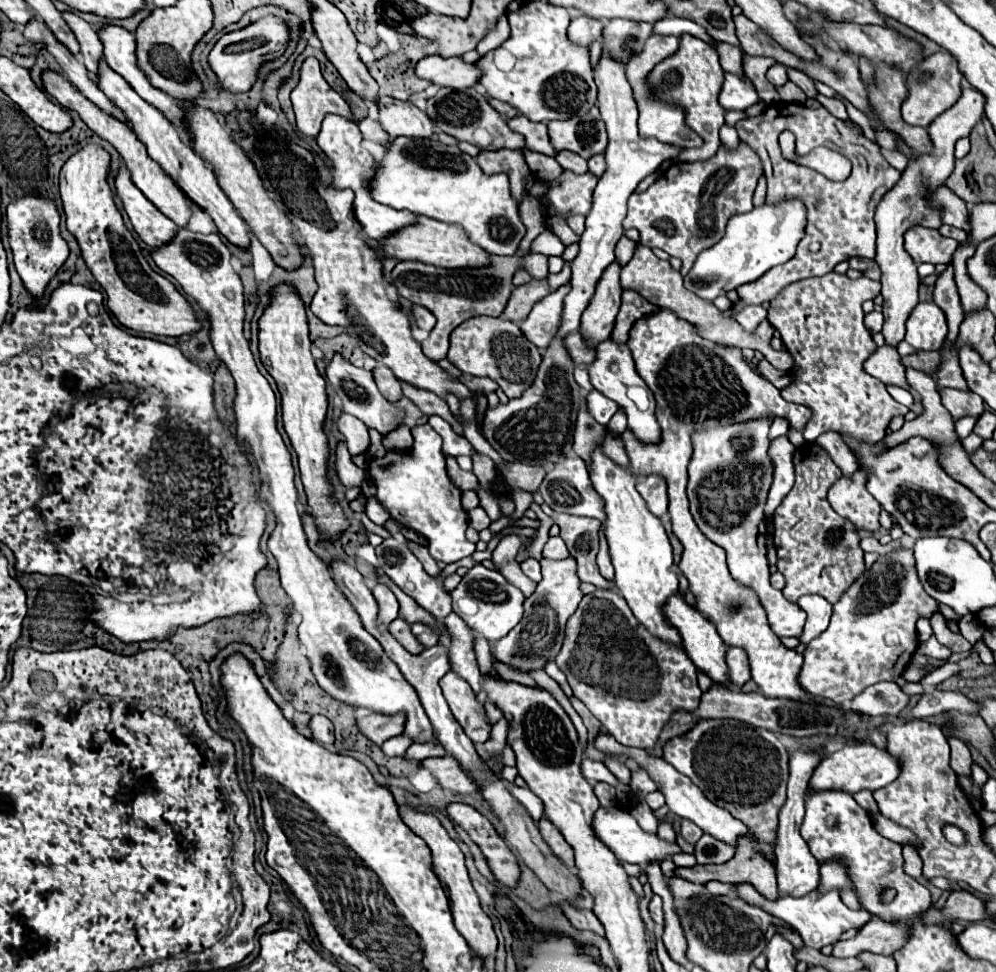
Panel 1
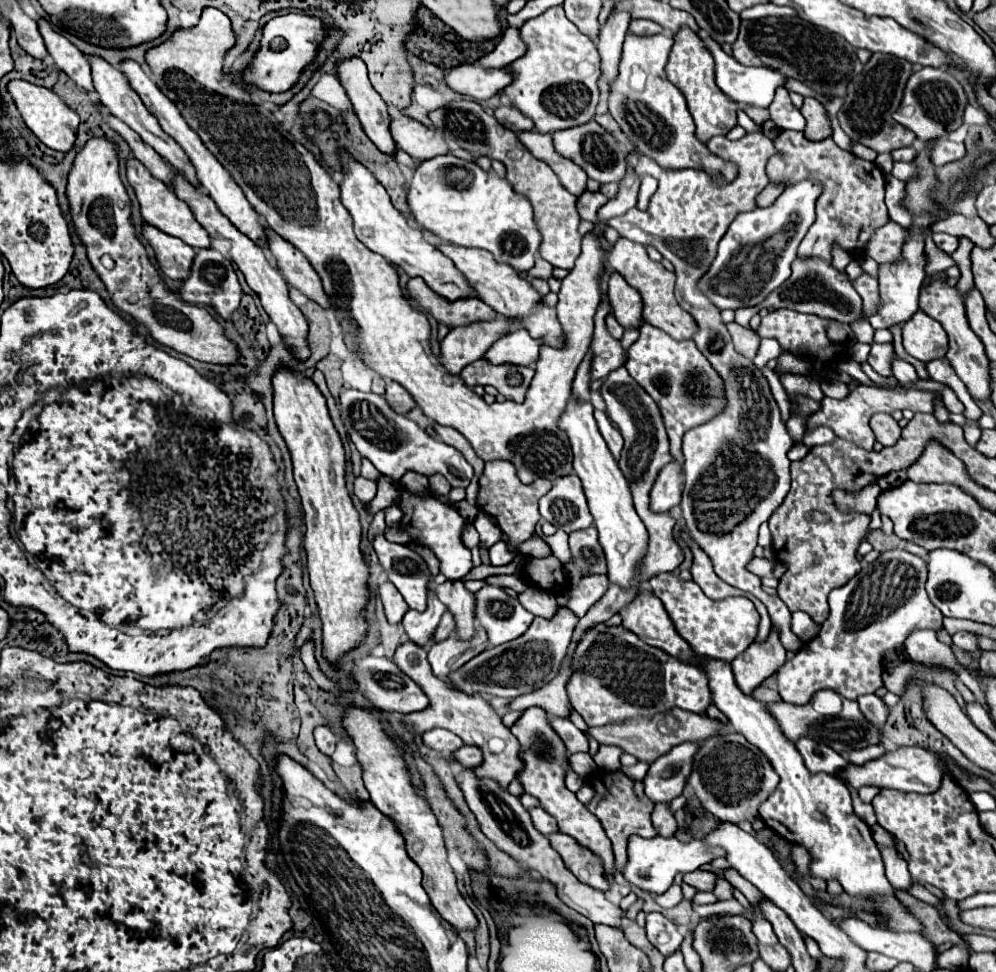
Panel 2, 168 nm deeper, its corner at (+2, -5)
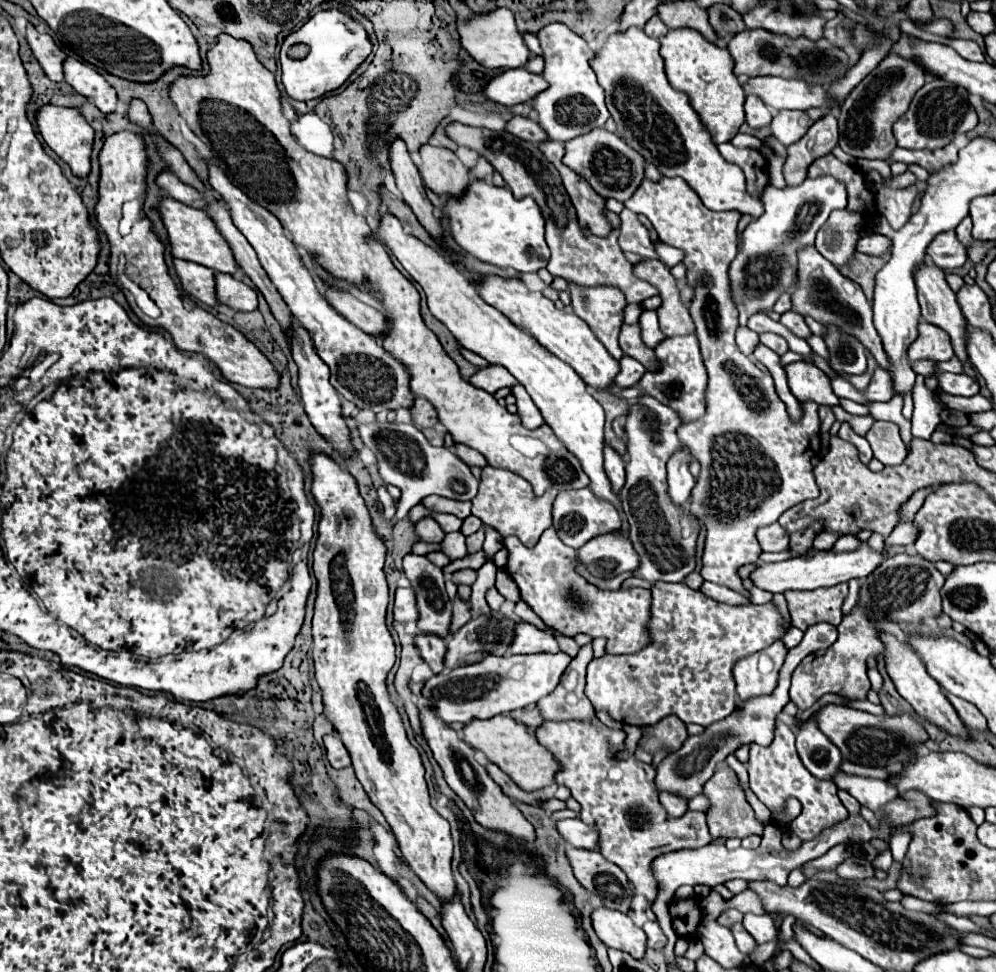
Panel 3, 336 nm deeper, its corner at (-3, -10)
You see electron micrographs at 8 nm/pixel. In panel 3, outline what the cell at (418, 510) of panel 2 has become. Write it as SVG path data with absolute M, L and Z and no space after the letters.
M463 568L463 570L457 570L451 574L451 580L459 586L459 584L473 584L473 580L477 580L477 570L473 568Z

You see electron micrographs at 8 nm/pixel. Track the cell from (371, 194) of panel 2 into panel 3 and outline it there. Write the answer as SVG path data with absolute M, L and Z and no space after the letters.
M391 212L379 214L379 222L377 222L377 228L371 232L371 238L383 242L391 250L391 254L401 262L401 266L409 272L409 276L421 284L421 288L427 296L427 306L429 306L431 314L449 328L449 332L457 338L457 342L461 346L483 356L491 364L505 366L517 378L517 382L525 386L525 390L529 392L533 402L539 406L545 422L549 422L553 434L581 462L585 474L591 480L589 482L591 492L597 498L611 502L619 510L625 526L615 530L613 534L627 538L629 524L627 524L627 518L621 510L619 494L613 492L613 486L611 486L607 472L605 472L605 466L603 466L605 464L605 460L603 460L605 412L603 412L601 404L587 392L587 386L581 380L581 376L577 376L577 372L573 372L573 368L569 368L569 364L565 364L563 360L559 360L557 356L547 352L529 332L525 332L523 328L513 324L503 312L499 312L497 308L493 308L485 300L481 300L475 286L471 286L471 282L455 268L453 262L445 260L437 250L423 244L413 234L407 234L403 230L399 218L393 216Z

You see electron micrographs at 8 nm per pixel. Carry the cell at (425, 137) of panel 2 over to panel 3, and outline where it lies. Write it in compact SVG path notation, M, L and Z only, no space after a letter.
M423 144L419 148L419 160L419 172L425 186L439 196L461 196L471 180L469 170L449 148Z

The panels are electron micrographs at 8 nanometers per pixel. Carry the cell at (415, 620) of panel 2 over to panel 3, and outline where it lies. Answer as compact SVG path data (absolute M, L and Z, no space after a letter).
M417 634L415 646L421 654L421 658L431 666L431 670L437 674L443 670L443 656L447 650L447 644L437 634Z

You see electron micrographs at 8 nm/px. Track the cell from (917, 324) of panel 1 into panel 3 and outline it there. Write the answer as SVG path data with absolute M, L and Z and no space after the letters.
M921 320L919 324L919 336L917 340L909 346L909 360L951 360L953 358L953 348L949 344L947 332L941 332L941 328L935 328L933 324Z

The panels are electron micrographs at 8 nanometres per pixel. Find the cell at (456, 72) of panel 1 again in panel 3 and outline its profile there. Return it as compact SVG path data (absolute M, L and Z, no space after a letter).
M511 68L503 70L499 76L493 76L481 88L481 94L497 104L515 106L519 102L531 100L537 92L545 88L547 84L539 74L531 74L525 68Z

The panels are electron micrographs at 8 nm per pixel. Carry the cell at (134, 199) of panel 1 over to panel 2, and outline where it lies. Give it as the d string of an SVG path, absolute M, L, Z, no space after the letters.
M144 225L144 237L150 241L158 265L162 269L162 273L172 279L172 281L184 281L188 279L188 271L192 265L192 259L196 257L196 249L188 247L186 243L182 243L180 239L174 239L162 231L158 231L152 225Z

